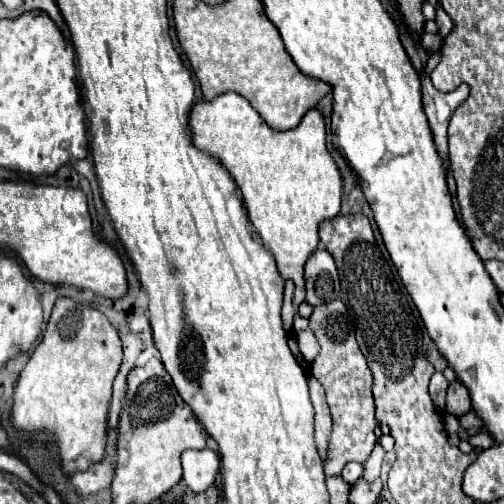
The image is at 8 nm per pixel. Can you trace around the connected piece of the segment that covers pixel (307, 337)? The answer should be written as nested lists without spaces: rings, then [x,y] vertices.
[[[309,328],[297,332],[297,344],[299,344],[299,350],[301,350],[305,362],[313,362],[313,358],[317,356],[317,350],[319,350],[319,342],[317,342],[315,334]]]

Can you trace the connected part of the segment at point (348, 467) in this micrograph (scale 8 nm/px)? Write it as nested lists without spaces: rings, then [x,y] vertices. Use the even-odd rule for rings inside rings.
[[[349,462],[349,464],[345,464],[341,476],[345,478],[345,482],[355,484],[357,478],[361,478],[361,472],[363,472],[363,466],[361,466],[361,464],[357,464],[357,462]]]

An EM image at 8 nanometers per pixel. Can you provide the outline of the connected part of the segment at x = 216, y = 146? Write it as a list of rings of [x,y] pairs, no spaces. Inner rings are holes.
[[[225,92],[213,100],[203,100],[193,106],[191,110],[191,130],[193,130],[193,142],[199,150],[205,150],[209,154],[215,154],[223,166],[229,170],[233,180],[237,182],[251,224],[255,226],[257,234],[261,236],[263,244],[273,254],[277,268],[283,278],[293,280],[295,292],[293,292],[293,306],[297,308],[305,300],[305,280],[303,280],[303,266],[309,260],[309,256],[317,250],[319,236],[317,226],[321,220],[333,218],[339,214],[341,208],[341,192],[343,192],[343,178],[341,172],[327,152],[325,144],[325,120],[319,108],[311,108],[299,126],[279,132],[267,126],[267,122],[259,116],[259,112],[237,92]]]

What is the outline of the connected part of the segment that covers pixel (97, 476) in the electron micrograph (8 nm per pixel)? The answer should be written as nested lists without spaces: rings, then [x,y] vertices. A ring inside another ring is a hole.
[[[103,458],[101,462],[91,464],[87,470],[75,472],[71,480],[73,480],[73,486],[81,494],[95,494],[95,492],[111,486],[113,470],[115,470],[115,464],[111,460],[107,460],[107,458]]]

